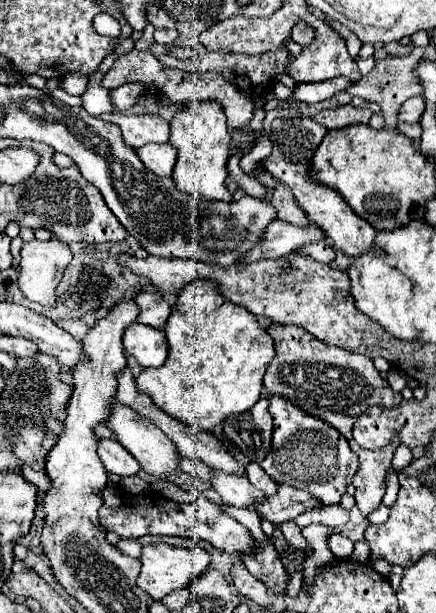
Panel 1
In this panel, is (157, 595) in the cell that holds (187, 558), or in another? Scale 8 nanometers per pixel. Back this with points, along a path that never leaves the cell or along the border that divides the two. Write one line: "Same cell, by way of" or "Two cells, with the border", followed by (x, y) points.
Same cell, by way of (170, 578)

